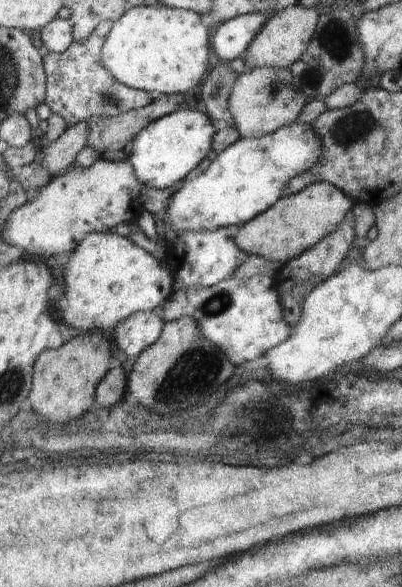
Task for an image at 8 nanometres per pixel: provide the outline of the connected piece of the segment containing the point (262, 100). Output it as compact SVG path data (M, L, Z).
M261 67L246 71L237 77L228 107L241 138L259 139L296 122L307 103L307 97L295 89L289 68Z

